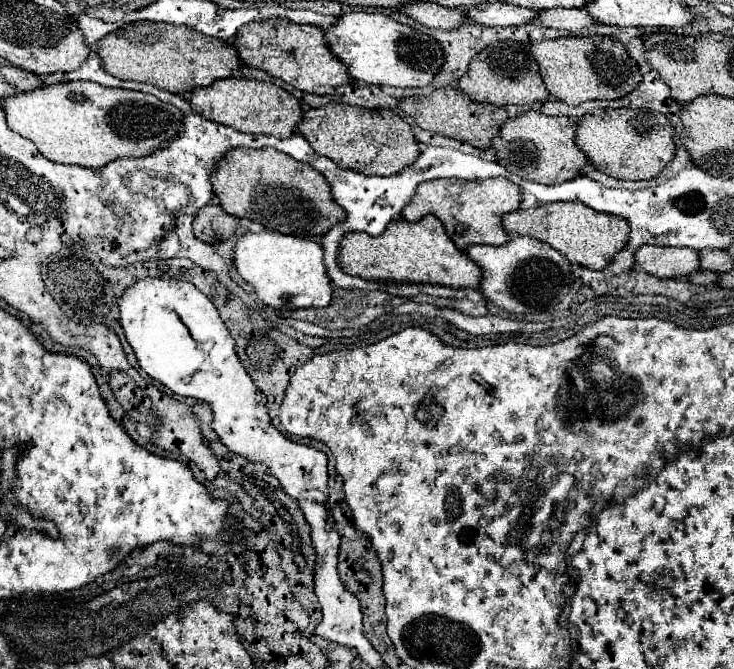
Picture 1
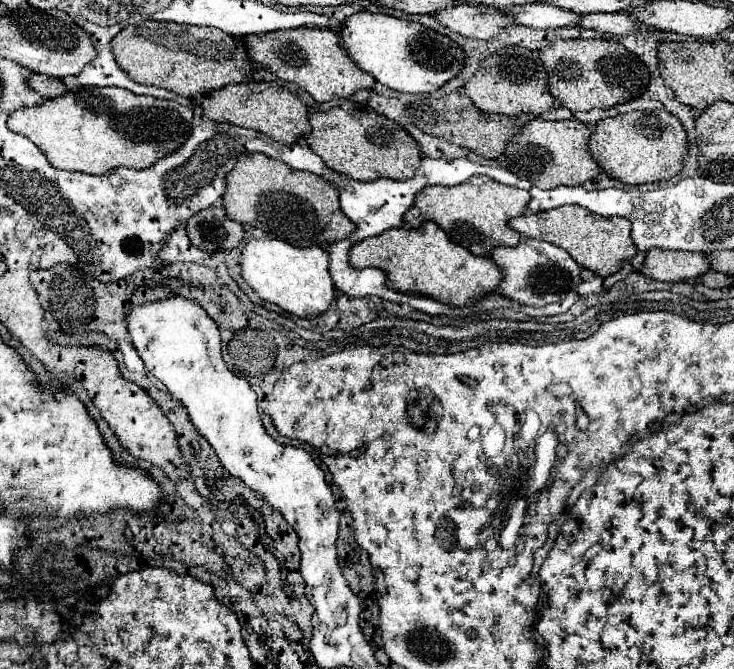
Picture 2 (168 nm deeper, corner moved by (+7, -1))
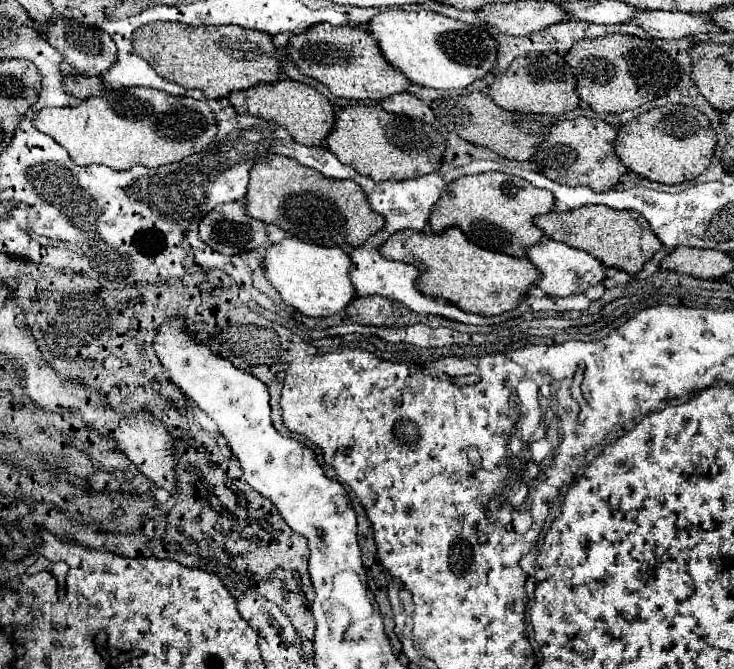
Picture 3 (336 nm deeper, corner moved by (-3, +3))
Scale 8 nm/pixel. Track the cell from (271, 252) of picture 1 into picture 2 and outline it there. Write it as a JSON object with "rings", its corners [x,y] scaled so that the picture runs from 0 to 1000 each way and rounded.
{"rings":[[[373,354],[341,357],[330,372],[330,417],[351,438],[354,447],[384,459],[406,474],[428,474],[441,468],[455,447],[455,426],[447,408],[447,378],[436,369],[398,369]]]}

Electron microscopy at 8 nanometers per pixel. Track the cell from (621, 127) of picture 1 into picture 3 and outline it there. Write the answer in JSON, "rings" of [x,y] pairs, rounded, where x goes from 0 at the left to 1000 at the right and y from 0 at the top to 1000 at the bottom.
{"rings":[[[907,157],[886,163],[847,187],[842,196],[839,226],[856,256],[886,271],[921,277],[956,262],[967,250],[975,211],[970,184],[956,166],[932,157]]]}

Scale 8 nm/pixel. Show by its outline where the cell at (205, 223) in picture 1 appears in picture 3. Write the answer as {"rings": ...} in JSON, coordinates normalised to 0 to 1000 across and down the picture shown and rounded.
{"rings":[[[332,303],[292,309],[272,330],[272,357],[305,381],[322,381],[365,366],[362,333],[338,324]]]}

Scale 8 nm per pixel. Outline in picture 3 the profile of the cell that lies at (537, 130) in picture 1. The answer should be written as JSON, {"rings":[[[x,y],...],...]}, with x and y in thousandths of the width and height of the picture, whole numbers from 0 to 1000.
{"rings":[[[785,175],[760,181],[744,211],[733,220],[728,244],[736,250],[736,256],[771,277],[796,277],[809,286],[828,286],[834,283],[856,253],[842,238],[837,217],[839,217],[842,196],[839,190],[817,181],[817,178],[801,178],[801,175]]]}

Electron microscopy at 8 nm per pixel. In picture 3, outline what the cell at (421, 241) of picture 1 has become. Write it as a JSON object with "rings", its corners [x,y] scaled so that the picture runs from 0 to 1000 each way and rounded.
{"rings":[[[613,339],[602,351],[580,345],[569,348],[559,342],[537,348],[537,354],[520,366],[518,378],[529,387],[569,399],[569,429],[578,441],[602,444],[635,468],[651,471],[684,471],[703,462],[719,432],[738,414],[738,408],[719,387],[703,387],[687,378],[657,372],[638,360],[624,339]]]}

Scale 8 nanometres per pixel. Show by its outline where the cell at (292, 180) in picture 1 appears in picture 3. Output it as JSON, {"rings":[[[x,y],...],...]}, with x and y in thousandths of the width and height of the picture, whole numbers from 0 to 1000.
{"rings":[[[371,232],[343,250],[335,318],[365,336],[376,336],[417,363],[444,369],[493,369],[501,354],[523,342],[523,324],[504,309],[501,294],[488,274],[447,268],[431,253],[381,232]]]}

